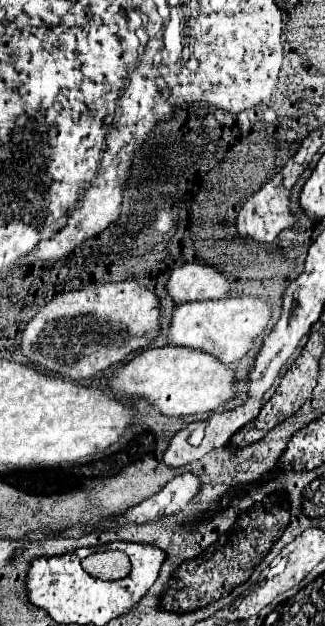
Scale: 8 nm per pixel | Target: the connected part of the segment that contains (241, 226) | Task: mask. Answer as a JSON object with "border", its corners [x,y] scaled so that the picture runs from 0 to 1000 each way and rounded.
{"border":[[[889,254],[877,260],[877,267],[828,292],[815,292],[785,312],[772,312],[748,324],[748,331],[735,334],[735,343],[729,343],[729,356],[723,356],[729,372],[742,379],[785,382],[785,385],[815,385],[815,382],[834,382],[834,375],[840,375],[840,382],[846,382],[871,366],[889,366],[889,363],[908,359],[908,347],[889,340],[889,305],[895,305],[902,292],[914,289],[914,283],[932,270],[938,270],[932,264]]]}

